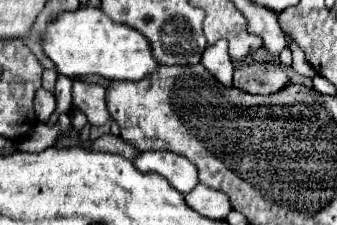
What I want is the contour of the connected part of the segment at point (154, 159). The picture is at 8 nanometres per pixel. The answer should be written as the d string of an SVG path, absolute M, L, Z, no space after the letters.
M140 152L134 160L134 166L140 172L156 172L164 176L178 192L190 192L198 184L196 166L188 162L184 156L176 156L172 152Z

